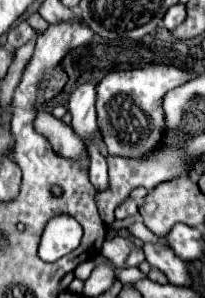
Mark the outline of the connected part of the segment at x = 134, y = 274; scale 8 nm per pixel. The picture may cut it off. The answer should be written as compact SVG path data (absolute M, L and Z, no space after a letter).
M114 266L114 274L118 274L118 278L122 282L138 282L138 280L146 278L146 274L140 272L138 268L116 268Z

